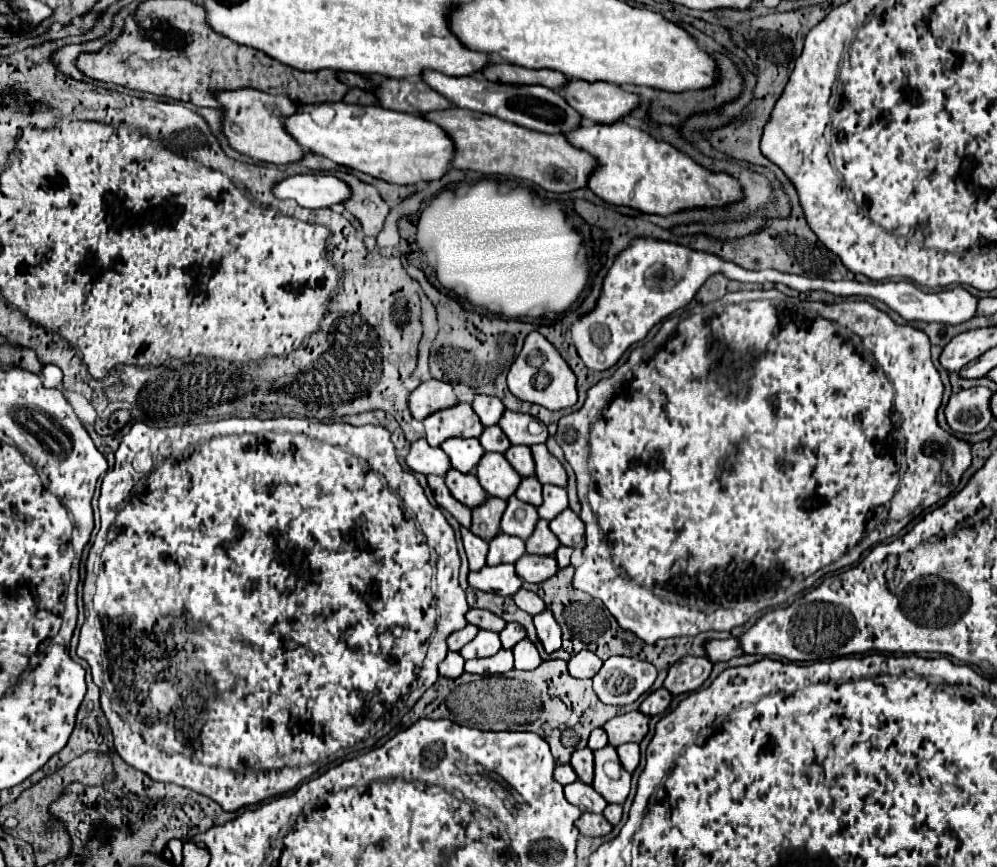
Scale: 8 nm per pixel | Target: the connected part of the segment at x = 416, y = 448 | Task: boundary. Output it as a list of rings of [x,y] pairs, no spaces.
[[[424,438],[414,442],[414,446],[410,446],[410,454],[406,458],[406,464],[410,466],[410,470],[420,472],[424,476],[430,476],[430,474],[446,476],[446,472],[452,468],[444,450],[432,448],[430,444],[426,444]]]

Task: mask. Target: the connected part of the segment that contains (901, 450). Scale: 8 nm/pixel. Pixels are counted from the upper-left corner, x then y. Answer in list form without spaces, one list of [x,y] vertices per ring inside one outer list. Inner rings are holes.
[[[746,290],[730,292],[708,306],[694,308],[688,314],[670,316],[668,320],[664,320],[652,340],[648,340],[644,346],[638,346],[630,354],[628,364],[620,366],[614,376],[600,380],[588,390],[588,398],[578,412],[572,412],[558,422],[558,432],[554,438],[564,452],[570,452],[566,460],[576,472],[578,498],[582,504],[580,518],[586,524],[586,548],[582,550],[584,562],[576,568],[574,588],[602,600],[610,614],[618,620],[618,624],[636,634],[646,644],[654,644],[662,636],[698,636],[706,630],[728,632],[736,626],[746,624],[754,614],[784,604],[788,598],[818,582],[826,572],[834,572],[854,564],[860,554],[872,544],[896,536],[908,524],[898,522],[904,516],[922,514],[926,508],[956,492],[962,474],[972,462],[972,452],[964,440],[956,440],[952,434],[944,432],[938,426],[936,410],[940,408],[942,392],[944,386],[940,382],[938,370],[930,360],[928,336],[908,324],[894,324],[888,314],[868,302],[846,300],[828,306],[822,302],[802,302],[798,298],[788,298],[778,290]],[[760,342],[772,342],[772,354],[738,354],[740,350],[744,352],[750,346],[758,346]],[[908,440],[912,440],[912,470],[908,470]],[[894,494],[902,494],[902,500],[896,506],[892,506]],[[880,508],[884,510],[884,516],[876,516]],[[720,574],[726,574],[734,582],[668,582],[700,580],[700,576],[718,578]],[[622,584],[638,584],[638,588],[622,588]]]

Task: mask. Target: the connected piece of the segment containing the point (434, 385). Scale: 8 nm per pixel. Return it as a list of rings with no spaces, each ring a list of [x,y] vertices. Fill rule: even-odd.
[[[428,380],[410,394],[410,412],[416,420],[424,420],[442,408],[456,406],[458,402],[460,398],[456,396],[452,384],[442,380]]]

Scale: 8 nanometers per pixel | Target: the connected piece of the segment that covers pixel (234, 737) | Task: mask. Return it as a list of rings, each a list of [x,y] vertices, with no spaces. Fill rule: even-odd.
[[[228,418],[172,428],[134,424],[122,438],[114,470],[104,476],[98,508],[102,526],[96,536],[98,544],[92,546],[86,561],[83,586],[86,619],[76,654],[90,664],[94,682],[100,688],[100,704],[112,728],[116,752],[120,752],[126,764],[152,776],[152,780],[186,786],[212,798],[228,812],[294,790],[310,776],[314,764],[330,756],[372,746],[380,730],[392,722],[400,704],[414,690],[422,696],[438,680],[438,664],[448,654],[446,638],[468,624],[464,614],[470,608],[458,584],[460,556],[454,552],[454,530],[444,514],[428,502],[418,480],[400,466],[390,432],[382,426],[322,424],[306,418]],[[144,448],[152,452],[154,466],[150,474],[140,478],[132,468],[132,456]],[[150,584],[166,584],[162,600],[154,596]],[[96,638],[102,642],[102,658],[96,656],[98,650],[92,646]]]

